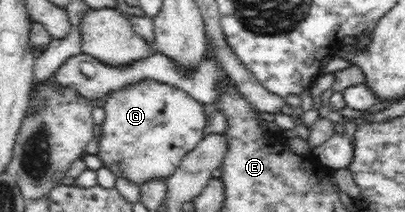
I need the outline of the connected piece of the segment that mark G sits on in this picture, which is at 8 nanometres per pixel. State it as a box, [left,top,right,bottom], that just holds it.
[96,79,205,186]

